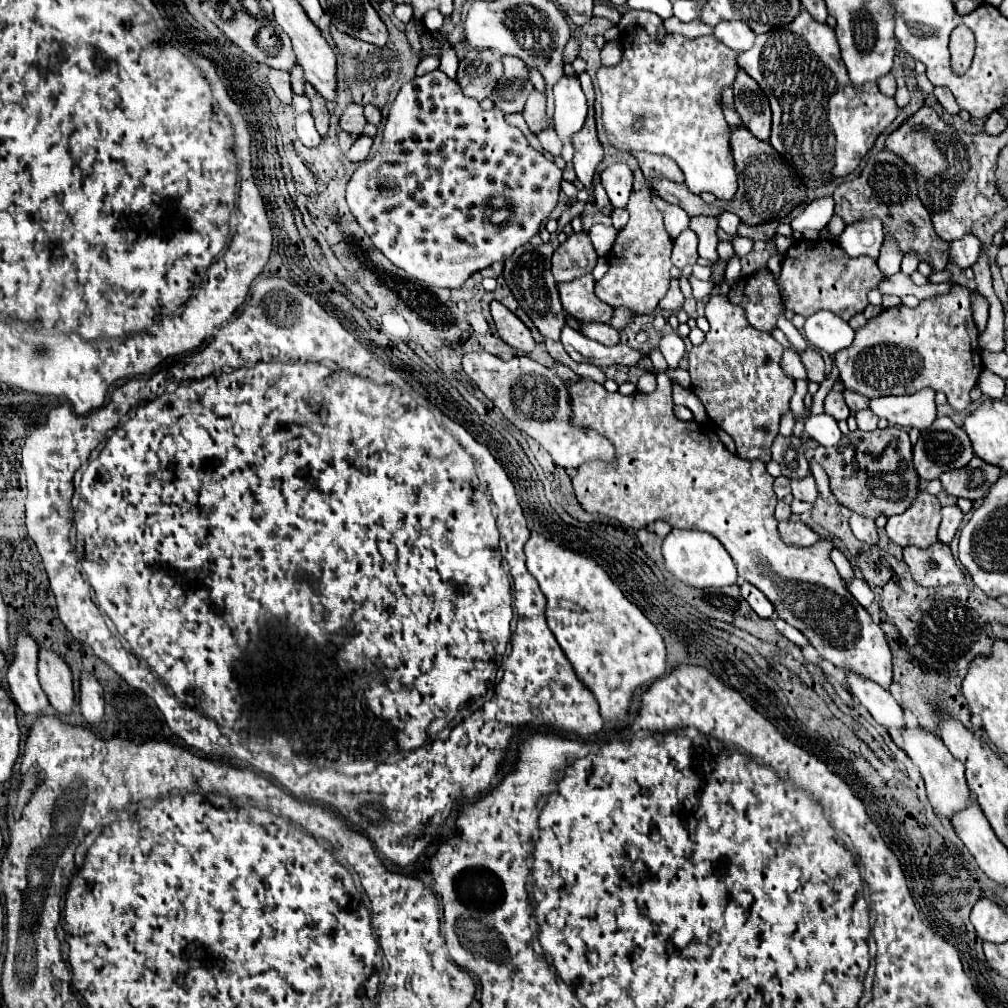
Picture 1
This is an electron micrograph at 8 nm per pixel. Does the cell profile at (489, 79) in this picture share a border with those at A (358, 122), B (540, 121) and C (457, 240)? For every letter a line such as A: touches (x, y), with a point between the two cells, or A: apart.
A: apart
B: apart
C: touches (465, 93)

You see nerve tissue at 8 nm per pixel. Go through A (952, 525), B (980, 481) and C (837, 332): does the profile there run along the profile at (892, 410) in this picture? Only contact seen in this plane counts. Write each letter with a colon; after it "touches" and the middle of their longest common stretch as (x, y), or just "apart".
A: apart
B: apart
C: apart

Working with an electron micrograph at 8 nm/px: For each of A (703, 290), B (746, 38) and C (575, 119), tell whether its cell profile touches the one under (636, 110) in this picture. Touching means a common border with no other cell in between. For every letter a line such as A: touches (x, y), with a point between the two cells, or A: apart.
A: apart
B: touches (724, 44)
C: apart

